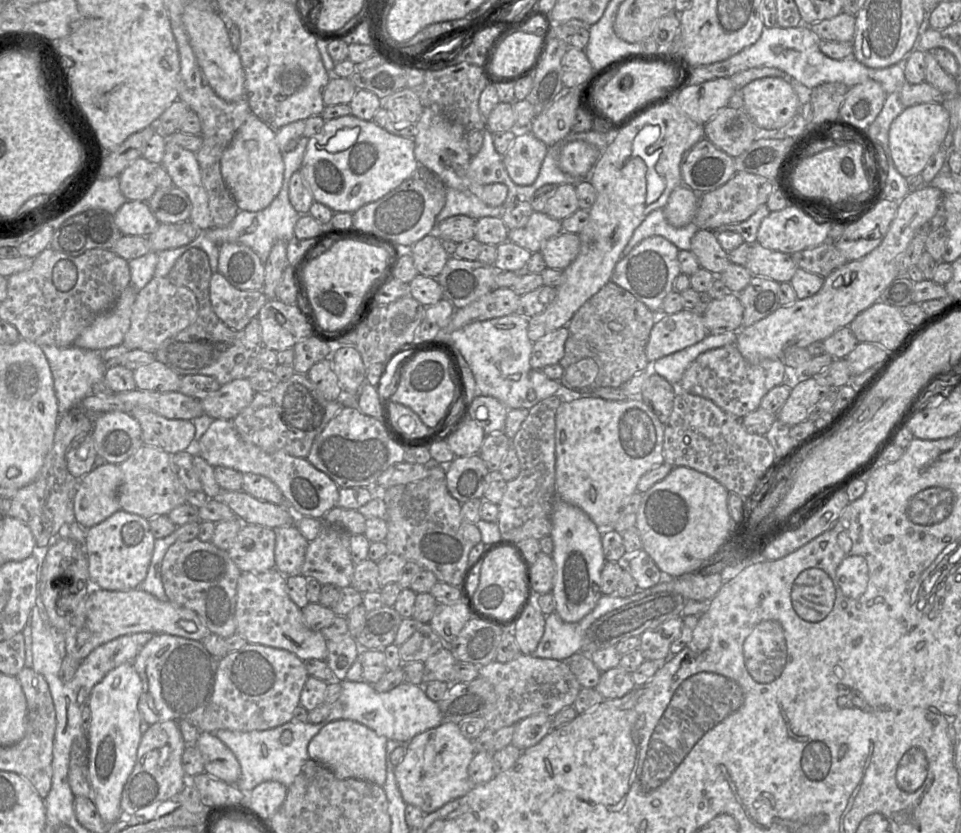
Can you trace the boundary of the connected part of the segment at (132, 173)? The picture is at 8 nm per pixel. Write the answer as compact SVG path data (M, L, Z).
M139 157L136 160L134 160L130 165L128 165L121 172L121 174L118 176L120 190L127 201L137 200L137 201L146 201L147 202L153 196L153 194L157 190L156 178L155 178L156 165L161 165L161 164L153 164L153 163L149 162L147 159L145 159L144 157Z

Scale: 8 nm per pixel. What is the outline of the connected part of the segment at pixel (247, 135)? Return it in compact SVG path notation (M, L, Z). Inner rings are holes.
M250 113L222 154L221 175L239 210L249 212L263 210L281 190L284 162L275 132L275 129Z

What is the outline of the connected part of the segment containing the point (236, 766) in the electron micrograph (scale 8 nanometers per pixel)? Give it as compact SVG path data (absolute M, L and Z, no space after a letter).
M200 732L195 743L203 760L205 772L229 784L236 784L241 766L234 753L214 733Z

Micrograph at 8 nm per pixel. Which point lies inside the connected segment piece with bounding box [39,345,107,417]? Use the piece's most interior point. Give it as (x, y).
(75, 371)

